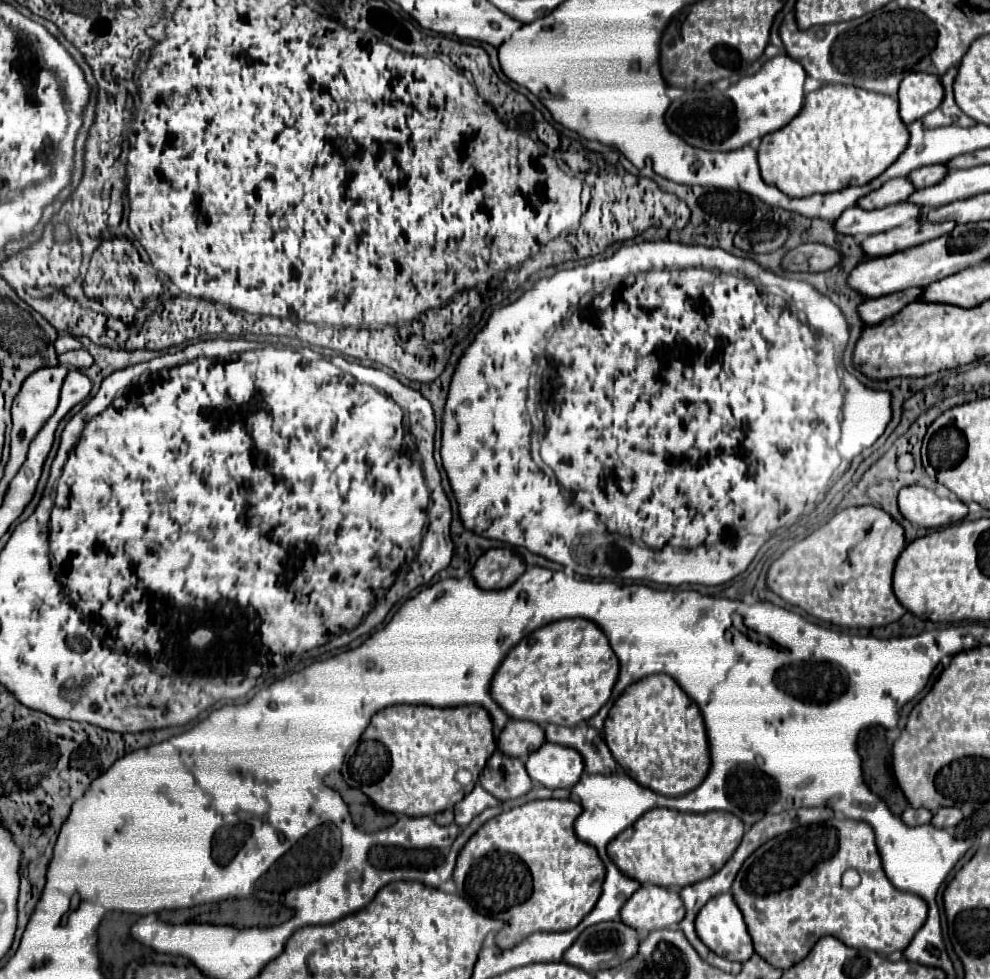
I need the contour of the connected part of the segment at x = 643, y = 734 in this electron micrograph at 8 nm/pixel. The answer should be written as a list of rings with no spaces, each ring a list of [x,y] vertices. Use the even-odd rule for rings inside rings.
[[[667,674],[647,676],[627,686],[609,710],[603,738],[615,762],[637,784],[661,796],[687,794],[709,772],[709,744],[699,706]]]

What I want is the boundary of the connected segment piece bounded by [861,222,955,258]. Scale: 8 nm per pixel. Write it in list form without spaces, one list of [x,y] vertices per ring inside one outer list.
[[[909,222],[909,226],[897,226],[893,230],[863,238],[861,250],[863,250],[865,258],[885,256],[885,254],[893,254],[897,250],[905,250],[909,246],[919,246],[921,242],[929,242],[943,234],[949,234],[953,228],[955,228],[953,222],[941,222],[941,224]]]

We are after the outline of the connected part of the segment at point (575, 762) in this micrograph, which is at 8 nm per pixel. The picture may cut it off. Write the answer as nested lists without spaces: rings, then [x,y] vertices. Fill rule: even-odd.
[[[545,742],[525,762],[527,774],[547,788],[573,788],[583,772],[581,754],[565,746]]]

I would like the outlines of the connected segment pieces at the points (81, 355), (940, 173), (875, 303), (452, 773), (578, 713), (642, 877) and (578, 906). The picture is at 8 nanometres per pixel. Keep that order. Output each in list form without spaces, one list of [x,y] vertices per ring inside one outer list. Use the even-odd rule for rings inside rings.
[[[71,350],[65,354],[59,354],[59,364],[67,366],[67,368],[77,368],[77,370],[85,370],[93,364],[91,354],[87,354],[87,350]]]
[[[925,166],[921,170],[913,170],[913,174],[909,174],[909,182],[913,182],[913,186],[917,188],[927,188],[933,186],[937,182],[941,182],[947,174],[947,168],[941,166]]]
[[[909,288],[909,290],[901,290],[897,294],[881,296],[881,298],[869,298],[861,304],[861,322],[865,322],[865,326],[869,326],[871,322],[877,324],[883,318],[897,314],[909,302],[915,302],[921,292],[923,292],[923,288]]]
[[[399,704],[377,712],[371,724],[363,732],[355,752],[347,758],[343,768],[343,780],[367,794],[379,808],[405,816],[435,816],[447,808],[453,808],[465,796],[463,784],[455,780],[459,770],[471,772],[475,784],[485,762],[495,752],[493,722],[481,706],[455,706],[455,708],[433,708],[423,704]]]
[[[585,618],[557,620],[509,650],[491,680],[491,698],[511,720],[577,726],[595,716],[609,700],[617,672],[617,656],[597,624]]]
[[[669,808],[645,812],[633,826],[623,830],[607,846],[609,858],[629,878],[655,886],[689,886],[713,876],[737,850],[743,838],[743,822],[729,812],[687,814]]]
[[[533,800],[509,812],[491,818],[457,856],[453,882],[457,894],[461,894],[479,914],[503,920],[503,928],[495,936],[499,948],[513,948],[533,932],[565,932],[575,928],[597,904],[605,868],[597,856],[597,850],[577,840],[573,822],[581,814],[581,806],[573,800]]]

